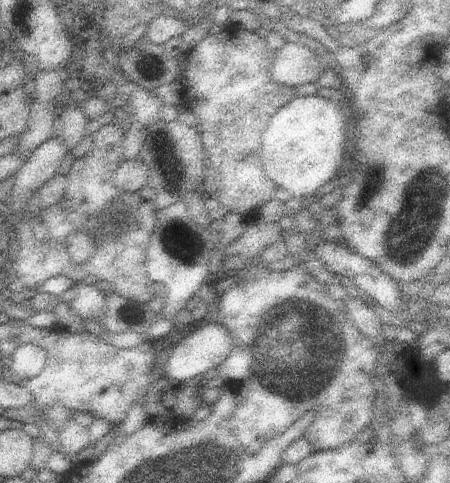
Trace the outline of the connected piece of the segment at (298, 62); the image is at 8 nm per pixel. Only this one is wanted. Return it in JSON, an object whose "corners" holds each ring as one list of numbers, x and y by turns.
{"corners":[[305,41,288,42,276,54,274,66,272,66,272,80,292,87,307,82,317,83,322,77,322,70,329,67,328,60,318,58]]}

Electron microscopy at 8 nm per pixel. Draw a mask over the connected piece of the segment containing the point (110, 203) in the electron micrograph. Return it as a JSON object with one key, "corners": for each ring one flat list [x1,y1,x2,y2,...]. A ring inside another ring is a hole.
{"corners":[[119,121,106,123,95,135,88,154,75,160,67,174,68,190,58,204,42,210,34,210,27,217,18,220,16,234,20,250,12,260,16,279,30,290,41,288,49,278,67,276,74,282,87,276,97,277,115,288,122,297,138,300,144,304,153,304,158,299,155,289,156,280,146,272,146,250,156,228,156,209,153,201,145,201,142,196,131,192,122,192,114,186,112,176,120,164,125,161,123,154,124,125],[32,215,42,222,50,238,41,242,33,228],[74,232,90,232,96,238,94,258,84,264,74,264,68,252,68,238]]}

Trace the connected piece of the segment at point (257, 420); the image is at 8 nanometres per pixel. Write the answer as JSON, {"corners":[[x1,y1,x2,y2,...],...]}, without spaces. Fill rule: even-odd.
{"corners":[[252,262,232,272,240,282,217,297,213,312,236,340,232,354,217,368,223,384,236,393,236,410,230,420,234,436,250,454,256,454,268,440,284,434,302,414,314,410,318,418,305,436,314,446,314,453,350,444,379,412,373,380,382,349,358,329,345,301,334,299,326,284,318,282,305,264,287,272,271,271,266,264]]}

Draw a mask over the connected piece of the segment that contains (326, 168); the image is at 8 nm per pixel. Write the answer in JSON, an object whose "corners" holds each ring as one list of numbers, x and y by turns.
{"corners":[[316,93,314,96,296,95,280,108,266,132,262,134,262,168,278,188,286,189,292,197,308,196,330,188,334,176,342,170,346,148,346,118,330,99]]}

